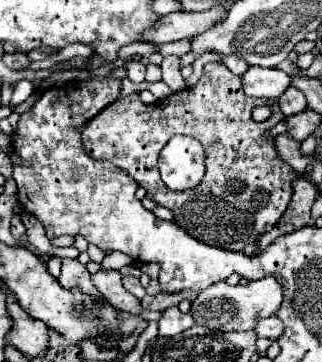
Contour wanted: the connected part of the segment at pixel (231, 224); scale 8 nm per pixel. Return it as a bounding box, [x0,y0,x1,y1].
[82,63,300,251]

